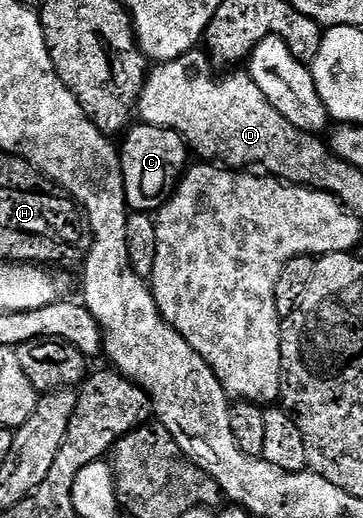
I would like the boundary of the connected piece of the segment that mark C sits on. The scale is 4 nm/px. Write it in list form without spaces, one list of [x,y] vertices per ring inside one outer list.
[[[141,122],[140,127],[136,126],[132,125],[127,128],[123,136],[124,144],[119,144],[118,147],[126,189],[124,199],[133,212],[155,213],[164,206],[166,196],[180,182],[189,166],[190,148],[177,131],[155,127],[146,122]]]

